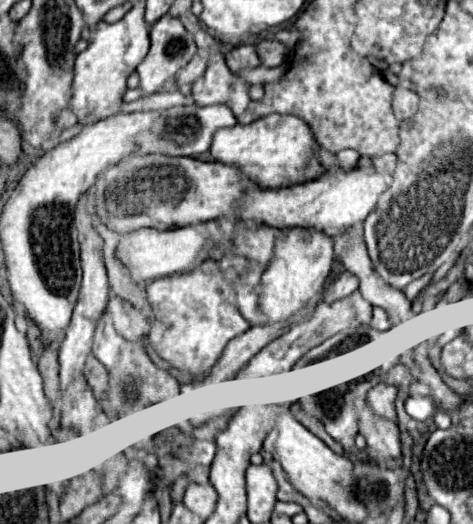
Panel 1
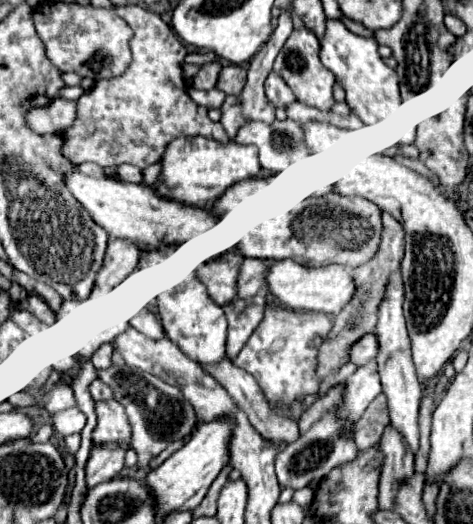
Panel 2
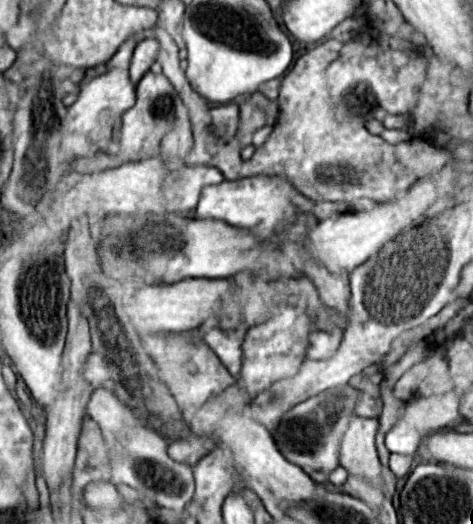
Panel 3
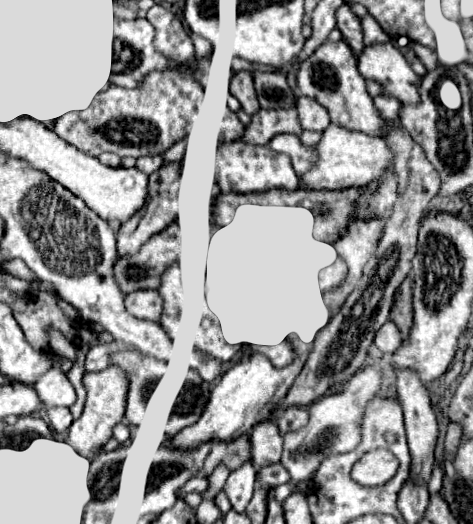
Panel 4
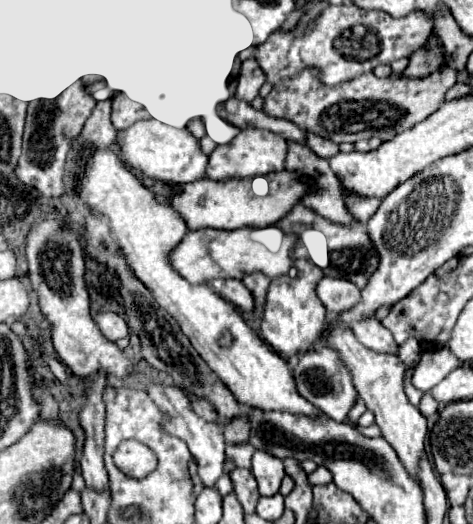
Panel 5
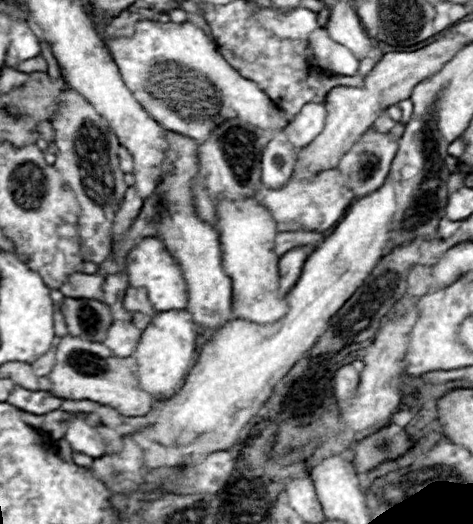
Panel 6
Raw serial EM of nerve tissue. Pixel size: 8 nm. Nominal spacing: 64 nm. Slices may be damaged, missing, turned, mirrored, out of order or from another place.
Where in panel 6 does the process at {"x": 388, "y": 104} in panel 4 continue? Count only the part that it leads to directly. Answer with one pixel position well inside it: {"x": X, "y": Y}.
{"x": 113, "y": 443}

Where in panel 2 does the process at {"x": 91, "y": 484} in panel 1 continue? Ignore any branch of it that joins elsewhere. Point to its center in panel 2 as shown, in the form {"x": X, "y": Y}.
{"x": 409, "y": 504}

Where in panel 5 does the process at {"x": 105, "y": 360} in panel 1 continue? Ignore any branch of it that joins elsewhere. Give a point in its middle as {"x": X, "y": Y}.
{"x": 205, "y": 441}

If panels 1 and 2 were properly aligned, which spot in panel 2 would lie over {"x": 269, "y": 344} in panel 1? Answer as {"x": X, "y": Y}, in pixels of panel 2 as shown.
{"x": 214, "y": 381}

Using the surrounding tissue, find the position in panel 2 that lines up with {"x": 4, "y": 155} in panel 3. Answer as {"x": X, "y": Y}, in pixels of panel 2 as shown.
{"x": 468, "y": 138}

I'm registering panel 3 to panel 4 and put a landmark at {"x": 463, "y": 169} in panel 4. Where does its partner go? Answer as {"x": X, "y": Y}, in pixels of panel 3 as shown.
{"x": 20, "y": 198}

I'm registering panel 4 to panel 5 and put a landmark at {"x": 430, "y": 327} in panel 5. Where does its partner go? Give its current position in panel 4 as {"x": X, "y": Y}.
{"x": 54, "y": 343}

